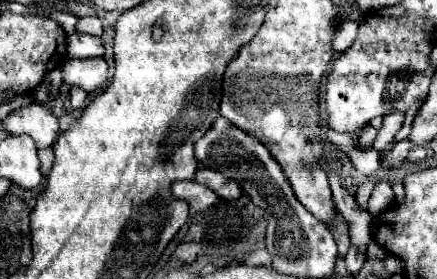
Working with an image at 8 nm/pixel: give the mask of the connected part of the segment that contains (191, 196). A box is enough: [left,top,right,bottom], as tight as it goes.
[170,180,218,214]

